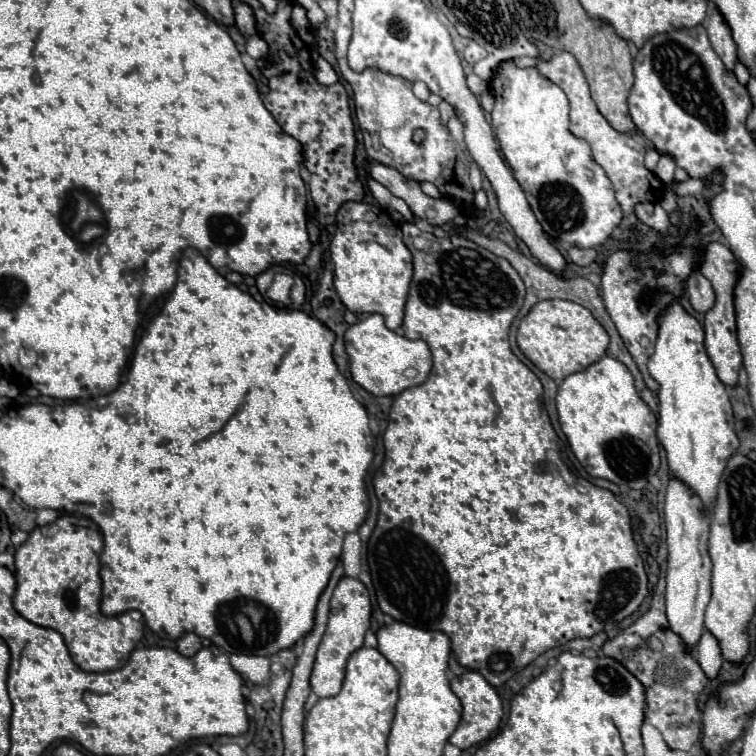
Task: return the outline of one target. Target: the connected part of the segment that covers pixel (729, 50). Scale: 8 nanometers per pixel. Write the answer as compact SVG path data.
M712 9L706 31L708 31L708 37L710 37L710 43L712 43L714 51L716 51L718 57L724 61L726 69L732 71L734 65L736 65L736 59L738 59L738 55L736 55L736 43L734 43L734 39L732 39L730 27L726 25L726 21L724 21L724 17L720 15L718 9Z

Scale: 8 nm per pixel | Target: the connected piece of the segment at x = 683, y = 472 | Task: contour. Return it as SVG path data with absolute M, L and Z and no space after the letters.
M680 303L668 305L658 317L658 337L656 337L654 355L648 361L648 371L652 379L656 379L660 385L658 391L660 419L658 419L656 435L668 453L670 475L682 477L682 481L686 481L704 501L704 507L710 507L718 493L718 477L722 475L722 469L726 467L730 453L738 449L738 437L734 433L734 415L732 415L726 385L718 379L714 365L710 363L704 349L702 326Z

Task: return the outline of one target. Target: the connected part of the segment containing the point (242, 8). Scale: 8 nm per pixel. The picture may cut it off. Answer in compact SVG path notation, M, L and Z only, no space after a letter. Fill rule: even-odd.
M238 3L238 5L236 5L236 25L238 25L238 29L240 29L246 37L256 35L254 13L252 13L252 9L250 9L246 3Z

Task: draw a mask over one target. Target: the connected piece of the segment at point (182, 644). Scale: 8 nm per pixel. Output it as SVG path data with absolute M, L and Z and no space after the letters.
M186 633L186 637L178 639L178 651L184 657L194 657L202 649L202 639L194 633Z

